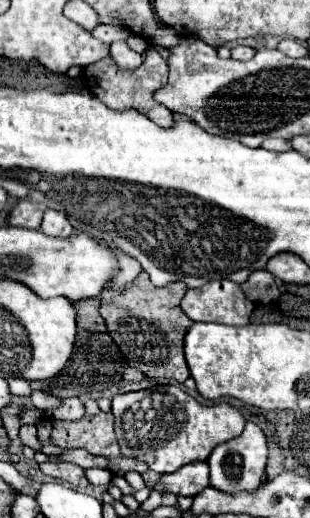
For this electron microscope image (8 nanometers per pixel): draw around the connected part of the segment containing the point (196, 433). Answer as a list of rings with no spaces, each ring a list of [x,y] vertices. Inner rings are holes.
[[[178,386],[118,394],[112,400],[112,414],[122,454],[146,462],[158,474],[172,474],[186,464],[206,462],[216,446],[240,436],[246,424],[244,416],[230,404],[202,406]]]

